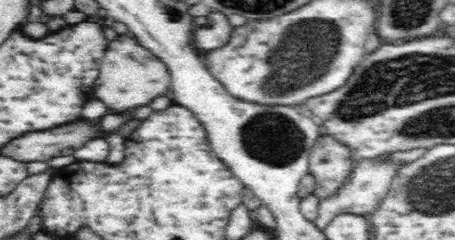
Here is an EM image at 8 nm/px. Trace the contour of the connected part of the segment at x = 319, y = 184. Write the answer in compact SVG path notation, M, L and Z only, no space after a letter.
M327 135L319 137L312 149L308 169L316 175L314 194L322 199L335 193L354 168L353 160L355 158L349 154L347 147L343 147L339 141Z

